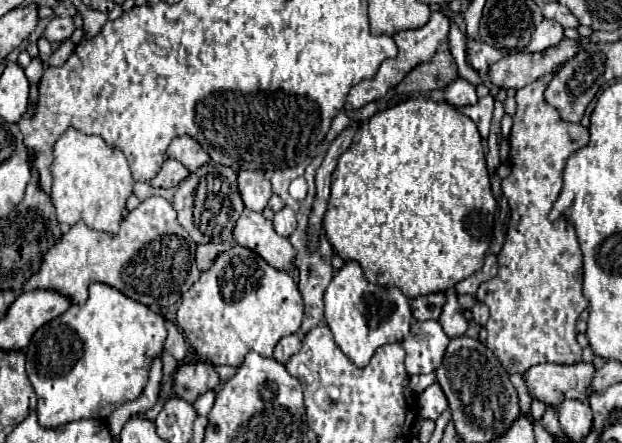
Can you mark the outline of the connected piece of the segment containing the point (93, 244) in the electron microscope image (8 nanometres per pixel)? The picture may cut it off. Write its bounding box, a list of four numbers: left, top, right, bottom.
[24,196,200,308]

